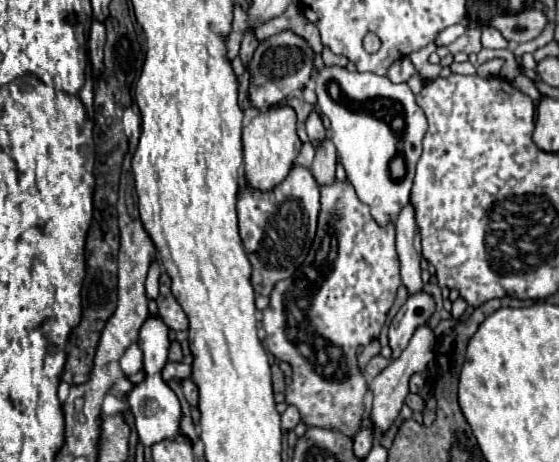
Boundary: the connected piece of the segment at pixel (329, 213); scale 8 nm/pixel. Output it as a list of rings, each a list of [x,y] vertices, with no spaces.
[[[335,181],[335,185],[321,187],[319,229],[311,251],[293,277],[275,285],[271,303],[267,309],[263,309],[261,319],[261,325],[267,331],[267,349],[279,361],[287,361],[293,367],[291,383],[285,389],[285,403],[299,409],[301,421],[307,427],[333,429],[347,437],[355,437],[361,431],[367,379],[357,363],[357,347],[367,345],[371,339],[379,337],[399,285],[401,277],[393,225],[379,227],[371,217],[367,205],[363,205],[355,195],[355,189],[349,181]]]

